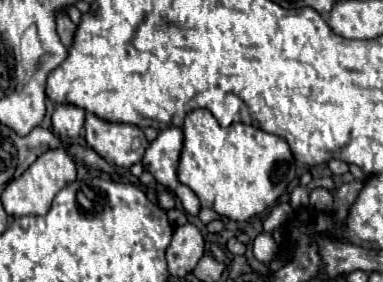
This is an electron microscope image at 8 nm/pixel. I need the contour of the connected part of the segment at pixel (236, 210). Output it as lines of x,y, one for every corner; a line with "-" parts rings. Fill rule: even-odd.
194,110
186,116
182,130
184,148
178,166
178,178
198,196
202,208
210,208
220,216
226,216
230,220
248,220
272,206
282,196
286,186
296,178
296,164
288,144
282,138
260,128
246,124
232,124
228,128
222,128
208,110

